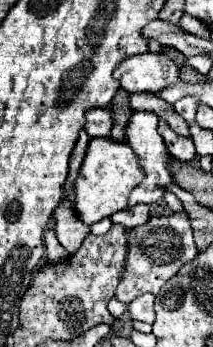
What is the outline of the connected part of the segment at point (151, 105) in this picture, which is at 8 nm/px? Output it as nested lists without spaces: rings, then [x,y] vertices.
[[[149,92],[131,94],[131,96],[129,96],[129,108],[131,108],[133,112],[137,112],[137,110],[139,110],[139,112],[141,112],[141,110],[153,112],[153,114],[157,114],[159,118],[163,118],[177,134],[189,136],[189,128],[187,128],[187,122],[183,120],[183,116],[177,114],[171,104],[167,104],[165,100],[157,98],[155,94],[149,94]]]

